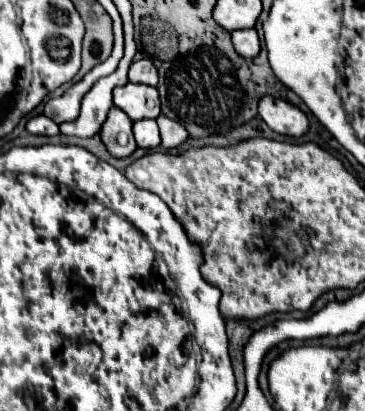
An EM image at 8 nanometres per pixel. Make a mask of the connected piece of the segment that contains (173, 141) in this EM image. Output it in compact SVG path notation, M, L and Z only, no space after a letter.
M159 116L157 124L159 124L159 130L161 130L161 140L163 140L161 146L165 150L177 148L177 146L181 146L187 140L187 130L179 122L167 120L165 116Z

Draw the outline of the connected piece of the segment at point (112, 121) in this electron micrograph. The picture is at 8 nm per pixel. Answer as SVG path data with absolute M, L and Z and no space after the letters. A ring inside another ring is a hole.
M111 108L107 120L105 120L103 128L101 128L101 140L103 140L103 144L105 144L105 148L107 148L107 152L111 156L115 156L115 158L127 158L129 154L135 152L137 146L135 146L135 140L133 140L131 126L133 126L133 122L129 120L129 116L125 112L121 112L119 108ZM119 132L125 132L129 136L129 144L127 146L119 146L117 144L115 138L117 138Z

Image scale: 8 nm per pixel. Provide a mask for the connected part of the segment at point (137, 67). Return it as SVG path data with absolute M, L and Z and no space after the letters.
M143 58L143 60L133 62L129 68L129 82L157 86L157 68L155 68L153 60Z

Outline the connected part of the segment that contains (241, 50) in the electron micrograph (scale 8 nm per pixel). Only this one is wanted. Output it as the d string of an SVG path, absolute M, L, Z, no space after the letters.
M249 28L249 30L235 30L231 32L231 40L233 40L233 46L235 46L235 52L241 56L241 58L255 58L259 54L259 36L255 32L255 28Z

